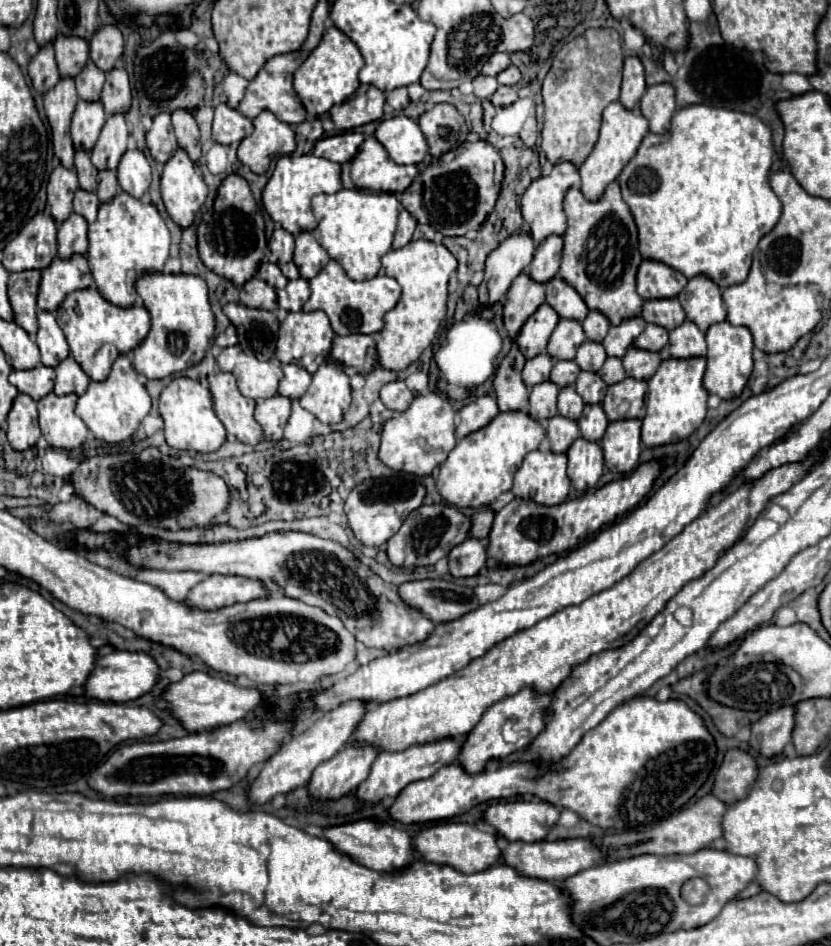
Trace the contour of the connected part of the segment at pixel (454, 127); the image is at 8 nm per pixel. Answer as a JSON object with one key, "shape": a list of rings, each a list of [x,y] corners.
{"shape":[[[437,103],[433,109],[425,111],[417,123],[425,133],[429,155],[435,159],[457,149],[469,133],[463,115],[449,103]]]}

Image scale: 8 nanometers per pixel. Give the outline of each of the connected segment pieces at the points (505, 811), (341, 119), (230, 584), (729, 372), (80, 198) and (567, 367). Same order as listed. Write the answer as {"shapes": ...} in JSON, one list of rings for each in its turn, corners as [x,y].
{"shapes":[[[[507,801],[507,803],[493,803],[485,809],[485,823],[493,825],[499,837],[507,841],[533,843],[533,841],[543,841],[549,835],[559,815],[561,815],[561,809],[547,801]]],[[[361,85],[359,91],[341,105],[335,105],[329,113],[337,131],[349,131],[365,123],[383,117],[385,93],[373,85]]],[[[209,575],[205,581],[201,581],[189,591],[183,603],[193,609],[215,611],[233,603],[259,599],[263,595],[269,595],[269,591],[265,589],[265,585],[261,585],[261,581],[237,575]]],[[[721,321],[717,325],[711,325],[707,335],[707,371],[703,377],[703,387],[713,393],[719,395],[721,399],[735,399],[741,395],[741,391],[747,385],[747,379],[751,375],[753,369],[753,337],[751,331],[747,327],[735,327],[729,321]]],[[[77,189],[75,199],[73,199],[73,211],[81,217],[85,217],[87,223],[93,223],[97,219],[97,209],[99,201],[95,193],[85,193],[83,189]]],[[[555,361],[553,363],[553,373],[551,373],[551,381],[561,389],[561,387],[569,387],[575,383],[577,375],[579,375],[579,367],[575,361]]]]}

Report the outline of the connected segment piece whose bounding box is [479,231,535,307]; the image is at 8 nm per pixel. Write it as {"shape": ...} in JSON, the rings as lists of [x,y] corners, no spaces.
{"shape":[[[525,231],[523,235],[511,235],[507,241],[503,241],[485,263],[485,279],[479,287],[479,303],[495,305],[503,299],[503,295],[509,291],[513,279],[525,271],[525,267],[531,263],[535,253],[535,243],[531,235]]]}

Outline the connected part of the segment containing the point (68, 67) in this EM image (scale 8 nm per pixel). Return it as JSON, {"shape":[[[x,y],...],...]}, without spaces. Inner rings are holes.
{"shape":[[[57,37],[55,43],[55,57],[61,77],[75,77],[89,61],[89,45],[79,37]]]}

